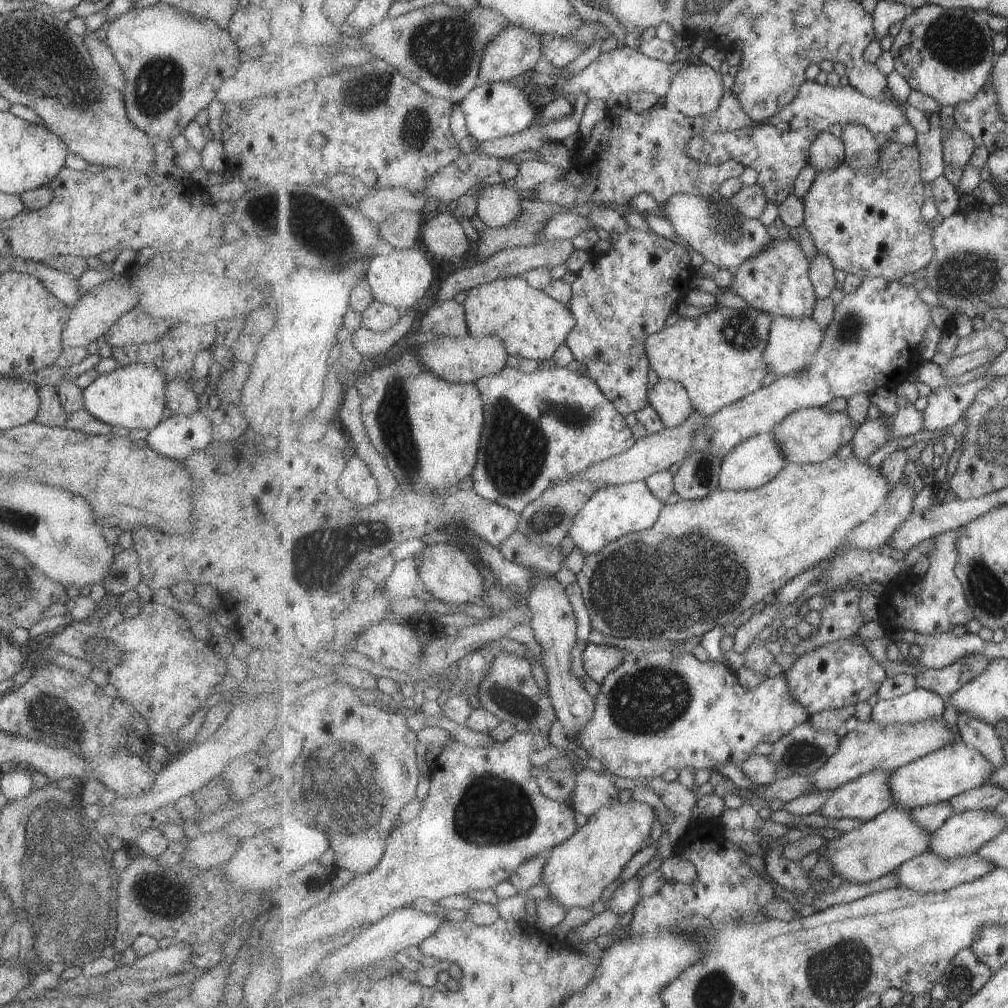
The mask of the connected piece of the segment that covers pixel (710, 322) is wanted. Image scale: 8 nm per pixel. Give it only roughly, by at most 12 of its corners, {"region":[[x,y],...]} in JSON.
{"region":[[749,305],[647,340],[712,415],[763,387],[774,316]]}

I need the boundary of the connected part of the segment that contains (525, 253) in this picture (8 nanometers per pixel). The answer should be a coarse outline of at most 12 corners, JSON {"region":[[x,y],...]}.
{"region":[[572,240],[505,249],[457,270],[438,291],[450,301],[461,290],[548,269],[569,260]]}

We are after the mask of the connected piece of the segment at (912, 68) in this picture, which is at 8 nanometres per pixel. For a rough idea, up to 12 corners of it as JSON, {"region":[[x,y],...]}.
{"region":[[931,3],[902,20],[896,71],[942,105],[998,60],[987,11]]}

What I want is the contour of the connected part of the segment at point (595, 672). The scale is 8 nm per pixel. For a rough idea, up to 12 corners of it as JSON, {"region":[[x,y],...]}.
{"region":[[587,644],[587,678],[601,685],[627,653],[617,646]]}

